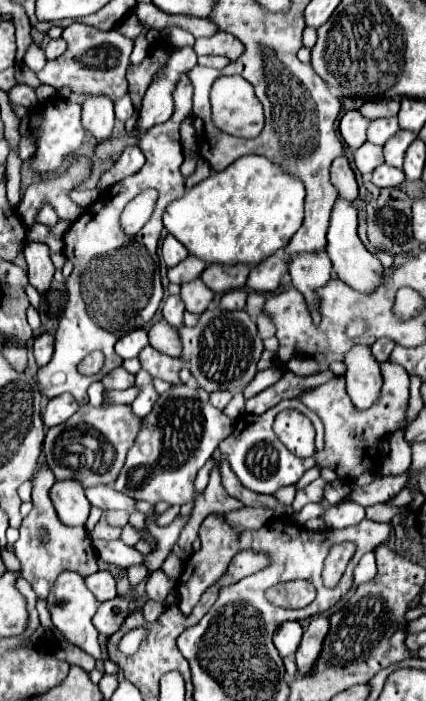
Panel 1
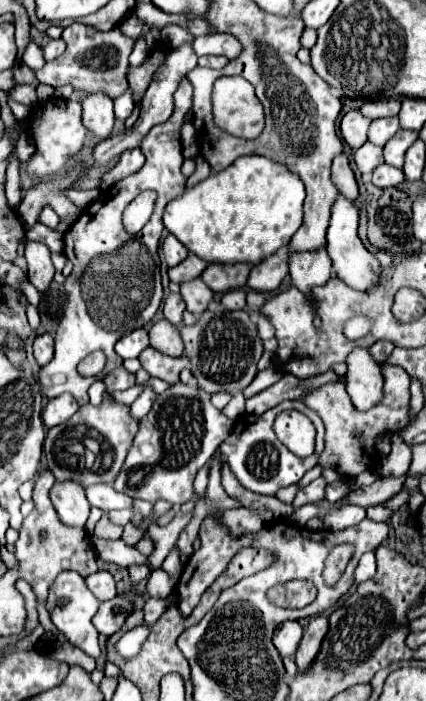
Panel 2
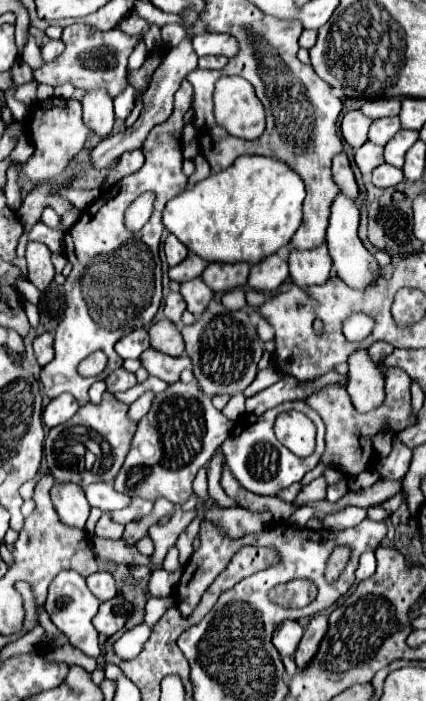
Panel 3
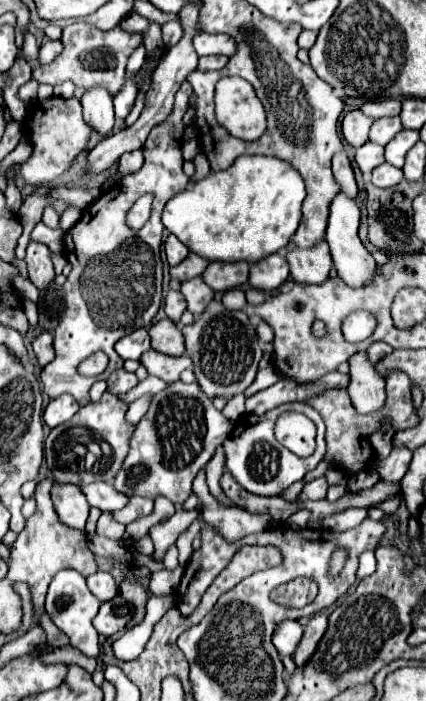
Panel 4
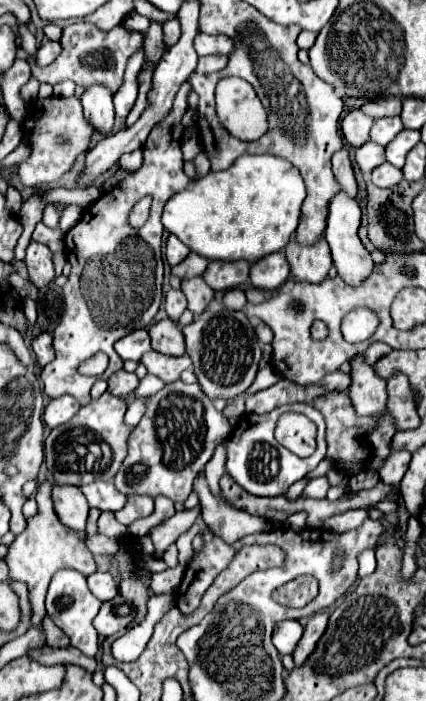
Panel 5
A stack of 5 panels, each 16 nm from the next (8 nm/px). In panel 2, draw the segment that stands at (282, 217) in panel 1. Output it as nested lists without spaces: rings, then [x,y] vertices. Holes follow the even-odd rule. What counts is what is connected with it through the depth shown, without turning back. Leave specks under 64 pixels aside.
[[[240,156],[226,170],[210,174],[206,180],[188,188],[180,198],[172,200],[164,210],[164,226],[192,254],[208,264],[256,264],[250,270],[248,288],[274,292],[288,274],[288,262],[276,252],[288,246],[300,228],[302,204],[304,184],[282,164],[266,156]]]

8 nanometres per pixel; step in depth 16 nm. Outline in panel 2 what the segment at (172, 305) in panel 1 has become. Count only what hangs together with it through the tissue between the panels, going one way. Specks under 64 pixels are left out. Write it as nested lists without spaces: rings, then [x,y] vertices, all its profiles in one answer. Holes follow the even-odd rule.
[[[170,294],[166,300],[164,300],[164,318],[172,324],[172,326],[180,326],[182,324],[182,314],[184,314],[186,306],[180,298],[180,294]]]

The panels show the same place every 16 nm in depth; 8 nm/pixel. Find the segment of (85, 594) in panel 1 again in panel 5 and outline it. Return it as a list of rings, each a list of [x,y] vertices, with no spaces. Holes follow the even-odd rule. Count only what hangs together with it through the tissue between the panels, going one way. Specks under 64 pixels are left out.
[[[60,570],[50,582],[48,596],[46,596],[46,612],[52,618],[52,622],[70,638],[70,644],[84,652],[86,656],[96,656],[98,654],[98,632],[92,626],[94,616],[98,614],[100,600],[88,590],[86,578],[76,572],[76,570]]]

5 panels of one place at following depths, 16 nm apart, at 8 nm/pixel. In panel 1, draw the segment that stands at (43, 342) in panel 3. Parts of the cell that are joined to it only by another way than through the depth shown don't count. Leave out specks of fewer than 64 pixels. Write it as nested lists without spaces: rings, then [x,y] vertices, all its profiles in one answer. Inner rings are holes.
[[[44,332],[34,338],[34,358],[38,366],[46,366],[54,354],[54,336]]]

